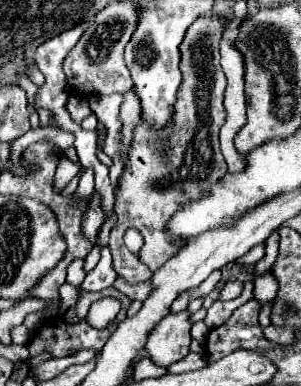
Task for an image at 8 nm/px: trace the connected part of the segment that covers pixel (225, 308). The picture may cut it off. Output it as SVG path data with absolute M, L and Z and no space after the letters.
M248 281L244 283L244 290L238 298L230 301L218 300L218 302L214 302L214 304L208 308L208 314L206 314L206 318L204 318L206 326L208 326L208 328L220 326L236 308L253 298L253 289L253 281Z

